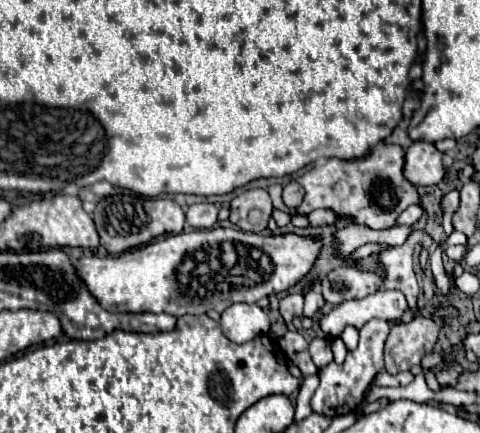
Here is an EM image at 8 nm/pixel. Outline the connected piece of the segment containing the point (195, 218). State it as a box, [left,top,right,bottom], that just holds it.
[186,203,218,229]

